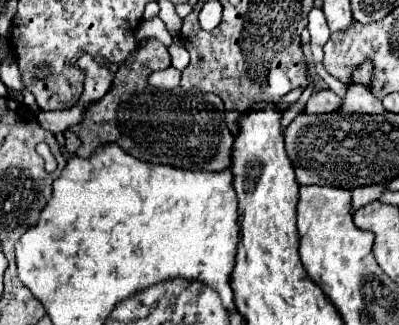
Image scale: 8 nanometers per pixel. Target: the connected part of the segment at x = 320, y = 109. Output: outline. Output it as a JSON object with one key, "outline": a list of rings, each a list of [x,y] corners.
{"outline":[[[322,89],[318,93],[312,93],[312,97],[306,103],[306,113],[328,113],[328,111],[336,111],[340,107],[342,99],[332,93],[330,89]]]}

